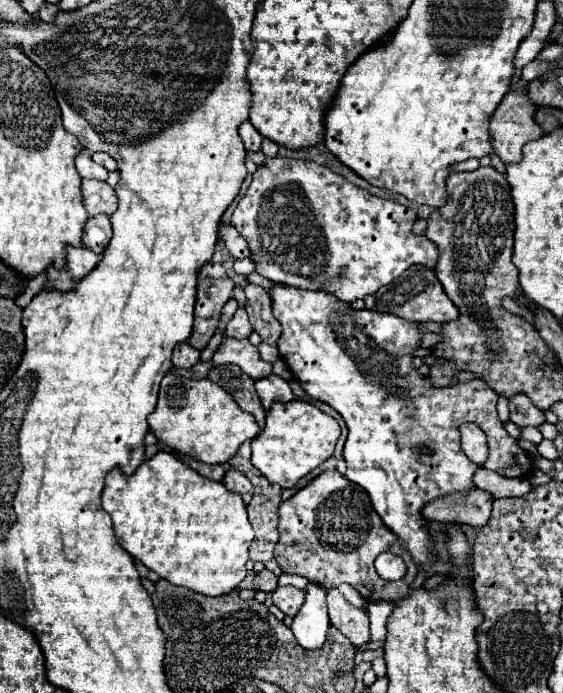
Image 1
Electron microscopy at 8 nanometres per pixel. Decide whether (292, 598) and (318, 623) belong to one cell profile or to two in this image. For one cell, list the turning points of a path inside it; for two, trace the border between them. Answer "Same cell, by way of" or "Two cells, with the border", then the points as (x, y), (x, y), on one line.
Two cells, with the border (294, 618), (296, 616), (296, 613), (298, 613), (298, 611), (300, 610), (302, 603), (304, 602), (305, 591)

